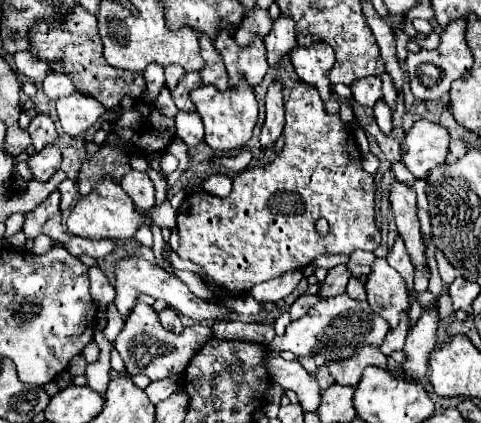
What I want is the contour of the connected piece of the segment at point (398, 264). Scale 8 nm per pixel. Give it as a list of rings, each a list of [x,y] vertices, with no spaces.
[[[401,236],[395,240],[395,244],[393,244],[393,248],[391,248],[389,256],[387,256],[387,262],[389,262],[389,264],[391,264],[391,266],[393,266],[393,268],[403,276],[403,280],[407,282],[407,290],[409,290],[411,298],[415,268],[413,268],[413,264],[411,264],[409,252],[407,252],[405,242],[403,242],[403,238],[401,238]]]

